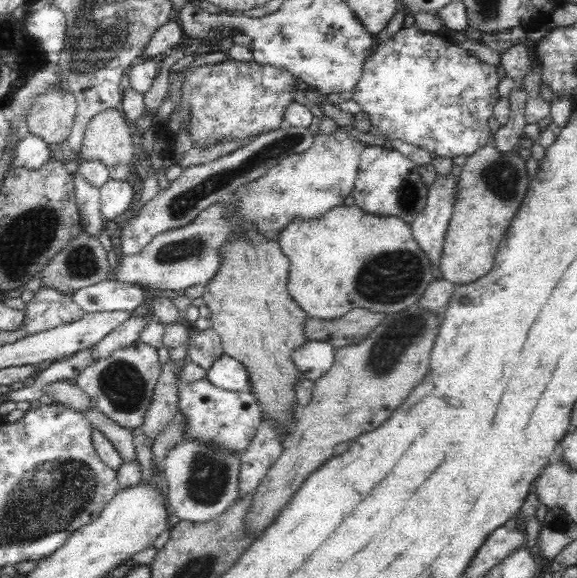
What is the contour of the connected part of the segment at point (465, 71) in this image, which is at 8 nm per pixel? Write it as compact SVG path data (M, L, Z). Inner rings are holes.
M413 25L401 29L373 49L373 53L361 65L361 77L351 89L351 99L361 105L363 113L367 113L371 121L371 127L377 127L387 141L401 141L429 153L433 151L439 157L455 159L459 155L469 157L493 135L489 119L493 117L493 109L501 99L497 85L497 67L481 63L473 53L455 47L441 37L441 33L421 31L417 25Z

